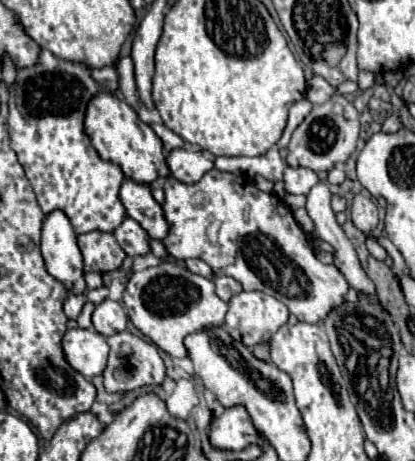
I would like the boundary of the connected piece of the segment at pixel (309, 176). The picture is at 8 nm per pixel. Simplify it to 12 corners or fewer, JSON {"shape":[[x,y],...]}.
{"shape":[[285,168],[285,190],[309,194],[319,176],[309,168]]}

